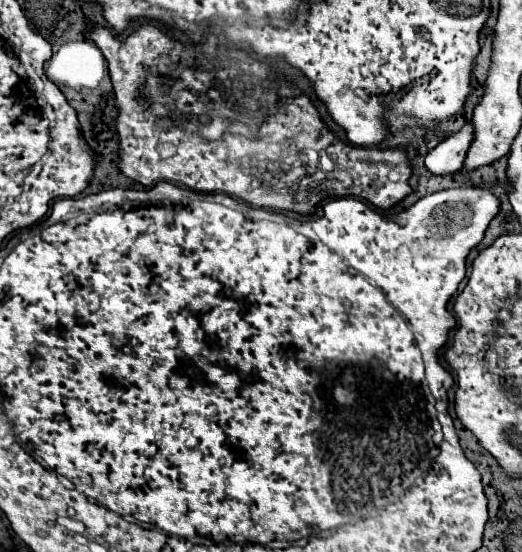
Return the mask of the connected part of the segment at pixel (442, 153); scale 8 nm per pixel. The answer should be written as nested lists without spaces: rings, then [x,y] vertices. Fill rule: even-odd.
[[[467,123],[459,133],[447,137],[433,151],[429,151],[429,155],[425,157],[427,171],[439,177],[457,173],[463,167],[463,159],[471,141],[473,141],[473,127],[471,123]]]

